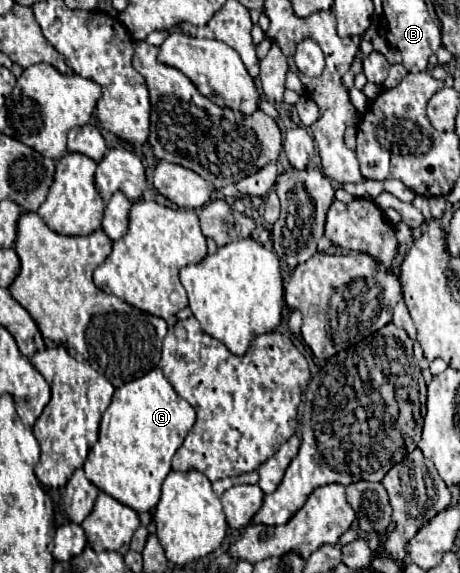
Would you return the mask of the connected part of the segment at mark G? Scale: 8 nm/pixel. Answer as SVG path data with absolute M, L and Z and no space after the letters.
M155 367L153 371L145 373L143 377L133 379L133 381L121 385L119 389L115 389L113 401L111 401L111 405L107 407L107 411L103 413L103 419L101 419L99 441L87 455L87 461L85 461L85 467L83 467L85 475L89 477L89 481L95 487L105 491L113 499L121 501L123 505L135 509L137 513L151 511L161 497L163 479L171 471L171 457L181 447L185 435L191 431L193 425L195 425L193 405L189 405L185 399L181 399L177 395L177 391L173 389L173 385L163 375L163 371Z

